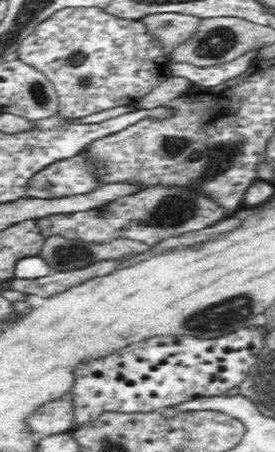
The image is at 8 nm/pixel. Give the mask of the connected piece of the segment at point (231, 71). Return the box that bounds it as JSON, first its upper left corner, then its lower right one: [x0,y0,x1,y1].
[171,51,259,87]

